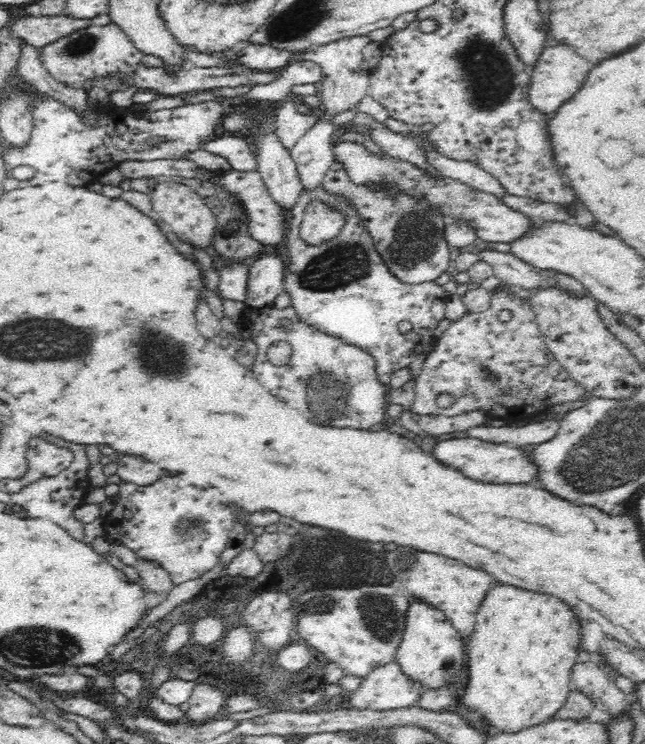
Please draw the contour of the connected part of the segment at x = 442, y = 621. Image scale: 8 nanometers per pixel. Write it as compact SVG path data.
M410 596L404 634L396 658L404 673L413 680L422 682L425 689L438 688L444 684L452 684L456 674L464 676L466 662L462 660L466 660L465 640L454 630L446 613L421 597Z

